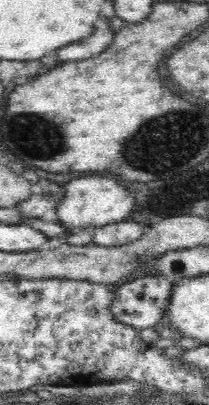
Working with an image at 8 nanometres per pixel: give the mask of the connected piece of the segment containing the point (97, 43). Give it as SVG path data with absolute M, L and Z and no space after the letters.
M103 16L99 20L93 22L93 34L81 42L75 42L75 44L69 44L69 46L63 46L57 50L57 56L59 60L63 62L69 62L69 60L87 60L91 56L97 56L101 54L107 44L113 40L113 31L109 28L108 19Z

